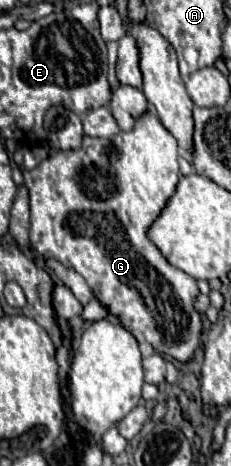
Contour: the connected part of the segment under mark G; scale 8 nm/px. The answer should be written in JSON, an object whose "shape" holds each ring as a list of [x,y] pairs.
{"shape":[[[149,108],[135,120],[133,130],[109,140],[85,136],[81,148],[55,152],[37,168],[23,170],[23,178],[31,200],[31,246],[43,258],[53,258],[81,274],[109,314],[117,316],[139,342],[145,340],[159,354],[175,360],[191,360],[201,338],[201,318],[193,308],[193,298],[199,294],[197,282],[171,266],[147,238],[147,228],[159,216],[179,180],[177,140],[161,124],[155,110]]]}

